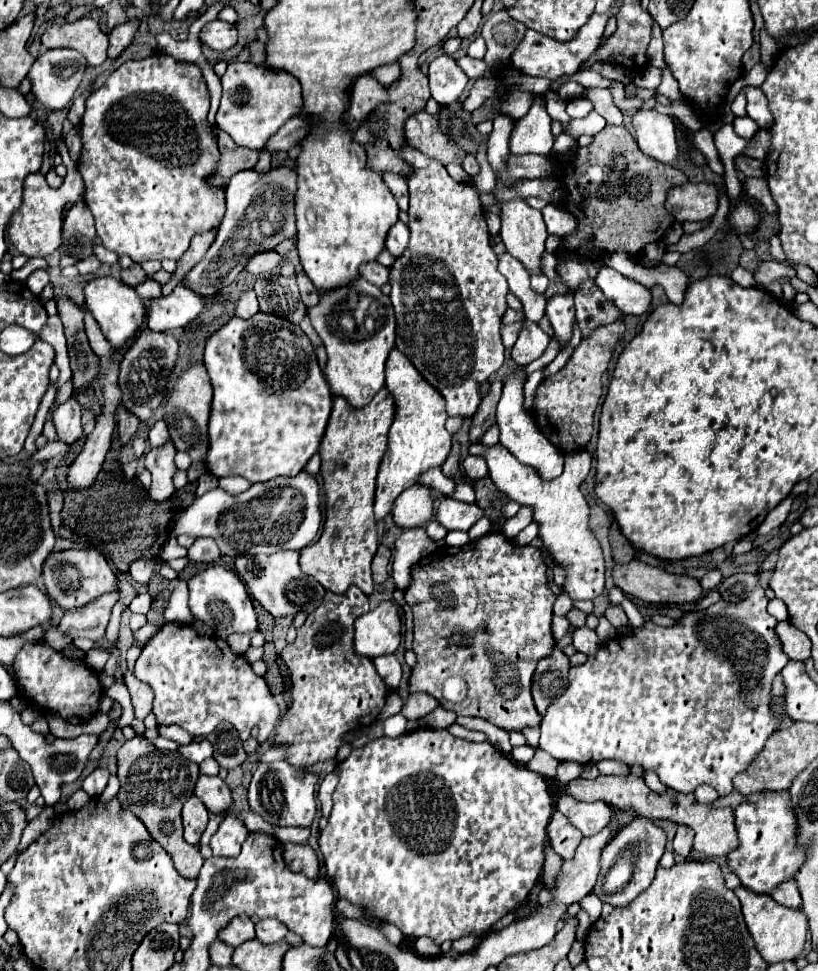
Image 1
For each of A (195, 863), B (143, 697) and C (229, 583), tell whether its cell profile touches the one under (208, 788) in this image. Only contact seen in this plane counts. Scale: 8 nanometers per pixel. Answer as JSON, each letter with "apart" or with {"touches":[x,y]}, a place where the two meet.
{"A":{"touches":[195,784]},"B":"apart","C":"apart"}

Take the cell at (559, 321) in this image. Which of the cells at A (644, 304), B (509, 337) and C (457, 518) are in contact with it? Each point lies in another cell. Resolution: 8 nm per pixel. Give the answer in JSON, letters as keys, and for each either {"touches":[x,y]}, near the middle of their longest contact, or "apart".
{"A":"apart","B":"apart","C":"apart"}

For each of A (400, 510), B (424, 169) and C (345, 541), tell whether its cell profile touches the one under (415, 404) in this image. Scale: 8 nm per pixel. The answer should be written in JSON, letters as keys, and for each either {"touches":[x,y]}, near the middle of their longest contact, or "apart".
{"A":{"touches":[399,494]},"B":{"touches":[429,384]},"C":{"touches":[385,450]}}

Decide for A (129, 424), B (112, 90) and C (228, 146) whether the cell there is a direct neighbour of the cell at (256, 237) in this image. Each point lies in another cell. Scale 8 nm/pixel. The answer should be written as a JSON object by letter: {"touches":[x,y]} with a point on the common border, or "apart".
{"A":"apart","B":{"touches":[224,209]},"C":{"touches":[235,174]}}

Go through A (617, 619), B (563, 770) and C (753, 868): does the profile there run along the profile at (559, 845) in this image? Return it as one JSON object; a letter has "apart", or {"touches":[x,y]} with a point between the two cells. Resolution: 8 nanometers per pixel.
{"A":"apart","B":"apart","C":"apart"}

